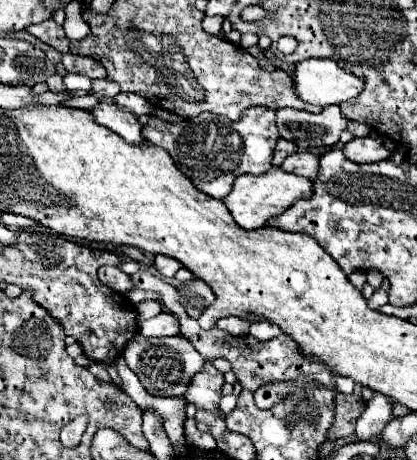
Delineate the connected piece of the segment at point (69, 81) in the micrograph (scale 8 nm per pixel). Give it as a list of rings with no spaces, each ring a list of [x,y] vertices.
[[[67,73],[63,77],[63,83],[67,89],[75,91],[75,89],[81,89],[81,91],[91,91],[91,79],[85,77],[85,75],[77,75],[77,73]]]

